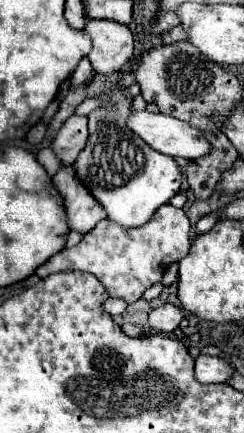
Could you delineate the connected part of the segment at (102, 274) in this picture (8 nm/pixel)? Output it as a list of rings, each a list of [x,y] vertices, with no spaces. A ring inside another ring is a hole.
[[[170,203],[160,207],[156,215],[138,229],[122,231],[116,223],[108,223],[108,219],[100,221],[76,247],[62,249],[60,253],[52,255],[48,263],[42,263],[35,274],[44,279],[50,273],[60,271],[84,271],[100,277],[100,283],[110,293],[110,297],[124,299],[134,303],[142,297],[142,293],[152,287],[154,283],[162,281],[164,271],[170,263],[178,263],[190,251],[190,219],[186,217],[184,209],[176,209]]]

